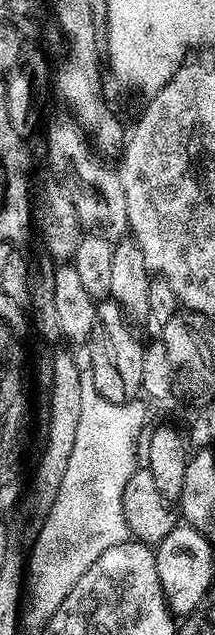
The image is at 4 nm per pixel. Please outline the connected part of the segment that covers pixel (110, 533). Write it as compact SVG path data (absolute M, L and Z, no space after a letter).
M88 366L81 369L81 391L83 407L79 410L79 434L75 434L75 450L71 450L71 462L67 462L67 474L63 474L63 486L59 486L55 506L51 506L51 514L47 514L47 522L43 522L43 530L39 530L39 538L29 554L27 608L35 615L45 618L61 605L67 594L71 594L75 582L79 582L79 578L87 574L87 570L95 562L95 558L103 554L103 550L125 541L121 537L121 524L125 521L123 494L127 490L127 482L131 482L139 467L137 443L140 440L142 443L143 433L146 431L142 401L135 399L126 404L116 404L108 400L96 389L93 372Z

